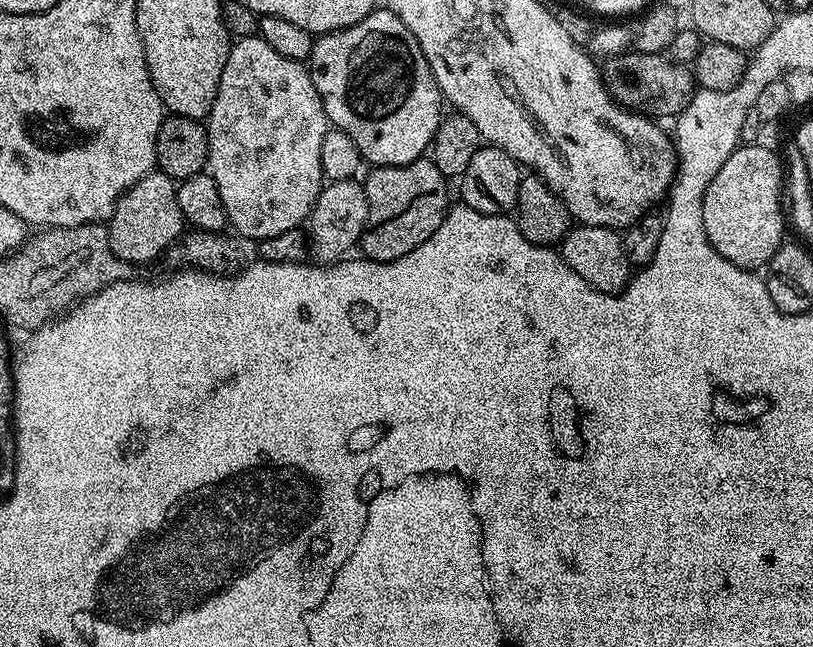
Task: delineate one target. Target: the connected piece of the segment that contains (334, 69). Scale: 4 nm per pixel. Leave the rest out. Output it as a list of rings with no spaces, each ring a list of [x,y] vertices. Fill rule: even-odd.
[[[383,6],[377,7],[362,22],[337,32],[325,32],[315,37],[306,67],[318,94],[324,100],[324,109],[331,127],[354,138],[361,157],[369,165],[397,168],[421,159],[431,149],[432,139],[442,119],[442,97],[434,74],[410,30]]]

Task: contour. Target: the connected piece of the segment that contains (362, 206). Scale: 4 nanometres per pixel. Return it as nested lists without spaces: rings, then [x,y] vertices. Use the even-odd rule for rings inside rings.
[[[359,179],[334,180],[325,183],[306,221],[311,255],[324,266],[331,266],[341,258],[347,257],[351,253],[348,251],[359,245],[367,221],[366,190]]]

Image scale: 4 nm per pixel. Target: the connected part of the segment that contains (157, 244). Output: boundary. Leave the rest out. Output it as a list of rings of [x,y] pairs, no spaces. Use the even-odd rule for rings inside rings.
[[[153,170],[121,194],[106,224],[111,252],[119,260],[125,260],[133,266],[148,264],[156,259],[159,261],[167,249],[185,235],[186,221],[182,206],[178,206],[177,187],[177,181],[172,180],[166,173]]]

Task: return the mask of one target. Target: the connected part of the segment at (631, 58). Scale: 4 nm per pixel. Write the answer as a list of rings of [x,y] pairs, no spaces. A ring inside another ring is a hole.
[[[628,50],[623,55],[609,56],[603,61],[604,86],[621,108],[638,112],[649,118],[675,118],[689,102],[698,85],[685,65],[660,54]]]

